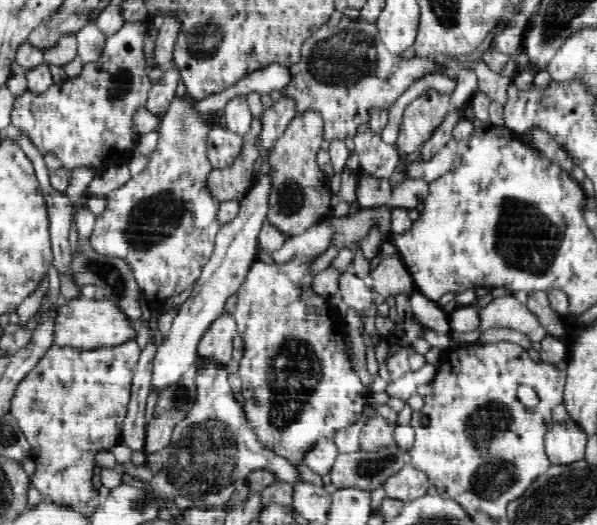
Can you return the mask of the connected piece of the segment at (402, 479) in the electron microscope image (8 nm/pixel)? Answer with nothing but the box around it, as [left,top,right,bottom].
[384,462,430,501]

